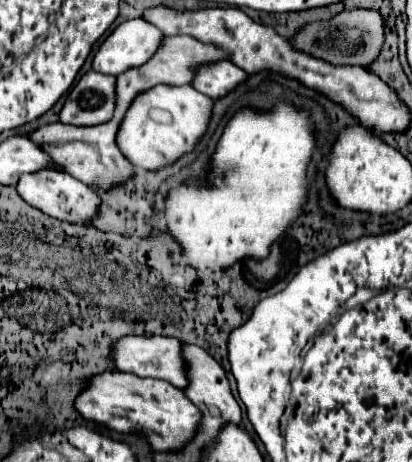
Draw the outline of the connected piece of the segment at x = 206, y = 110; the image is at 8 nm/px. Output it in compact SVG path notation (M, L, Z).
M155 85L137 93L129 105L117 131L117 147L133 165L157 171L195 147L197 139L207 129L211 107L211 97L189 85Z

